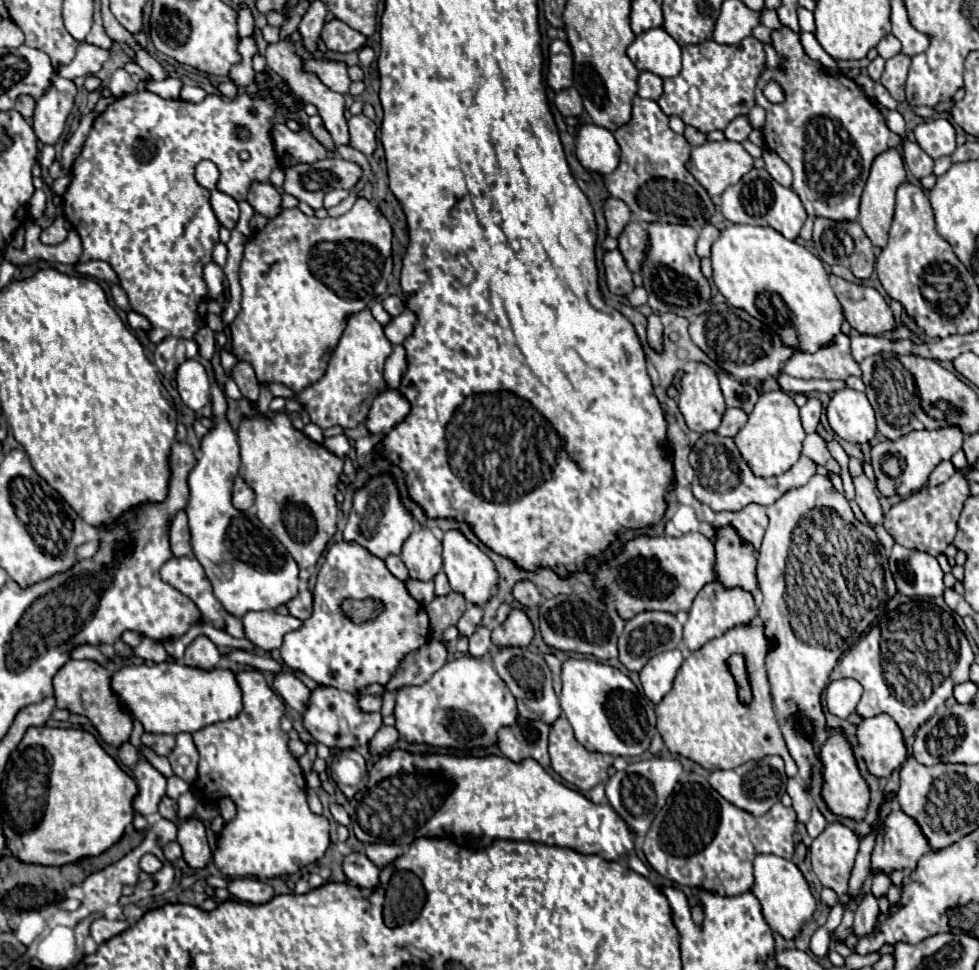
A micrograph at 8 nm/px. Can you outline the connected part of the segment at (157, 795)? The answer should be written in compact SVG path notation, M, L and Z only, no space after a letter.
M139 758L139 762L135 764L133 778L139 786L139 794L133 800L133 808L143 816L155 814L159 800L165 796L167 778L159 770L151 768L151 764L145 758Z

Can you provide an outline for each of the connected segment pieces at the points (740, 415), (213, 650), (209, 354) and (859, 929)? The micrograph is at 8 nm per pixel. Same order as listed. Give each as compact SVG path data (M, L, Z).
M727 408L723 414L723 422L717 428L717 434L721 436L735 436L747 422L747 414L741 408Z
M197 636L185 650L183 656L183 664L187 666L197 666L197 668L215 668L221 660L221 654L217 650L217 646L207 638L207 636Z
M207 324L203 328L197 330L194 340L199 344L199 354L207 360L211 360L215 356L215 333Z
M873 892L863 894L857 908L855 908L855 934L857 936L869 934L875 928L877 916L879 916L877 898L873 896Z

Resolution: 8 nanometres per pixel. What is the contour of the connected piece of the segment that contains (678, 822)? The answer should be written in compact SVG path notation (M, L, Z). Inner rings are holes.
M683 774L669 796L667 804L655 816L645 840L643 852L647 862L665 878L689 886L709 890L721 896L735 896L747 892L753 886L753 858L757 854L777 854L785 860L793 856L793 830L797 824L797 814L793 808L785 808L781 802L775 804L763 816L753 816L741 808L735 808L719 792L715 792L709 782L699 774Z

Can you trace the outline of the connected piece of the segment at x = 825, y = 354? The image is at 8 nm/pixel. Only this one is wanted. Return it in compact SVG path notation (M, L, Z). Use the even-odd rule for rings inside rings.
M839 334L831 344L819 348L817 352L795 352L783 368L785 374L793 378L823 378L823 380L845 380L855 374L861 376L859 364L851 358L849 336Z

